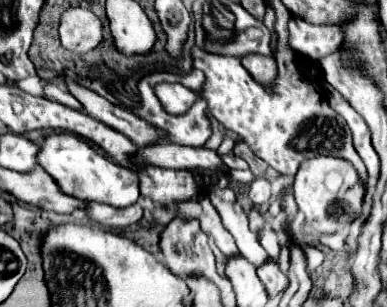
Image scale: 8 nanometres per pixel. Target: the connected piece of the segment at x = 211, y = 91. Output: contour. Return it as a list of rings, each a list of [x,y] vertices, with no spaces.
[[[192,47],[192,67],[200,69],[206,77],[202,91],[192,91],[179,83],[164,82],[154,87],[154,93],[164,111],[168,111],[170,115],[186,113],[190,105],[198,97],[202,97],[208,103],[212,117],[216,117],[224,127],[242,135],[250,149],[282,175],[296,175],[300,163],[308,157],[332,155],[350,161],[360,179],[366,183],[368,191],[368,171],[354,149],[352,131],[346,125],[344,117],[340,117],[328,105],[322,87],[314,87],[314,83],[310,83],[306,75],[302,75],[302,67],[298,67],[296,55],[288,47],[280,47],[276,59],[278,79],[272,89],[266,89],[250,77],[250,73],[236,57],[216,55]]]

